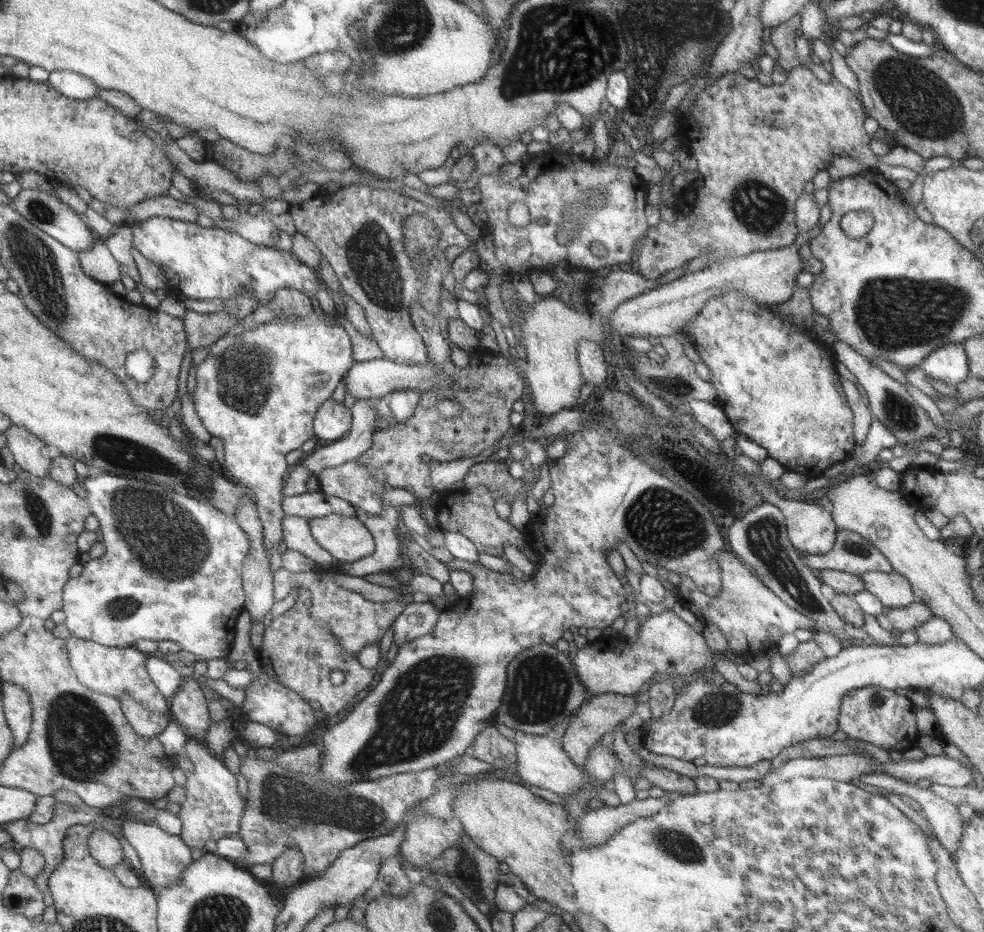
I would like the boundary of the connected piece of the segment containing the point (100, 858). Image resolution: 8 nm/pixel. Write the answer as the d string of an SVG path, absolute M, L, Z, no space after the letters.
M102 829L94 830L88 835L87 851L102 867L112 870L123 863L125 857L116 835Z

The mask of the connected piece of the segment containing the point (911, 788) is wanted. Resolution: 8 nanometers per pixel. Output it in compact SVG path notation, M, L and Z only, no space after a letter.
M883 772L860 776L863 783L882 788L888 793L905 795L914 799L922 807L919 812L932 826L933 834L942 842L942 847L953 855L959 848L960 838L963 835L963 821L959 808L943 800L929 789L919 788L917 785L902 781Z

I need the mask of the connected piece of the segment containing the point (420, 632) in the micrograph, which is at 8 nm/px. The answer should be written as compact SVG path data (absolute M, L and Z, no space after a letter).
M412 602L406 605L401 616L393 622L393 642L402 643L430 634L435 629L442 610L431 602Z

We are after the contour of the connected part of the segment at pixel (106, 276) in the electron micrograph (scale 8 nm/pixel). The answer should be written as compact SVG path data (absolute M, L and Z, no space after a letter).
M104 242L95 243L86 252L78 252L78 257L84 274L110 284L120 280L120 263L114 259Z

